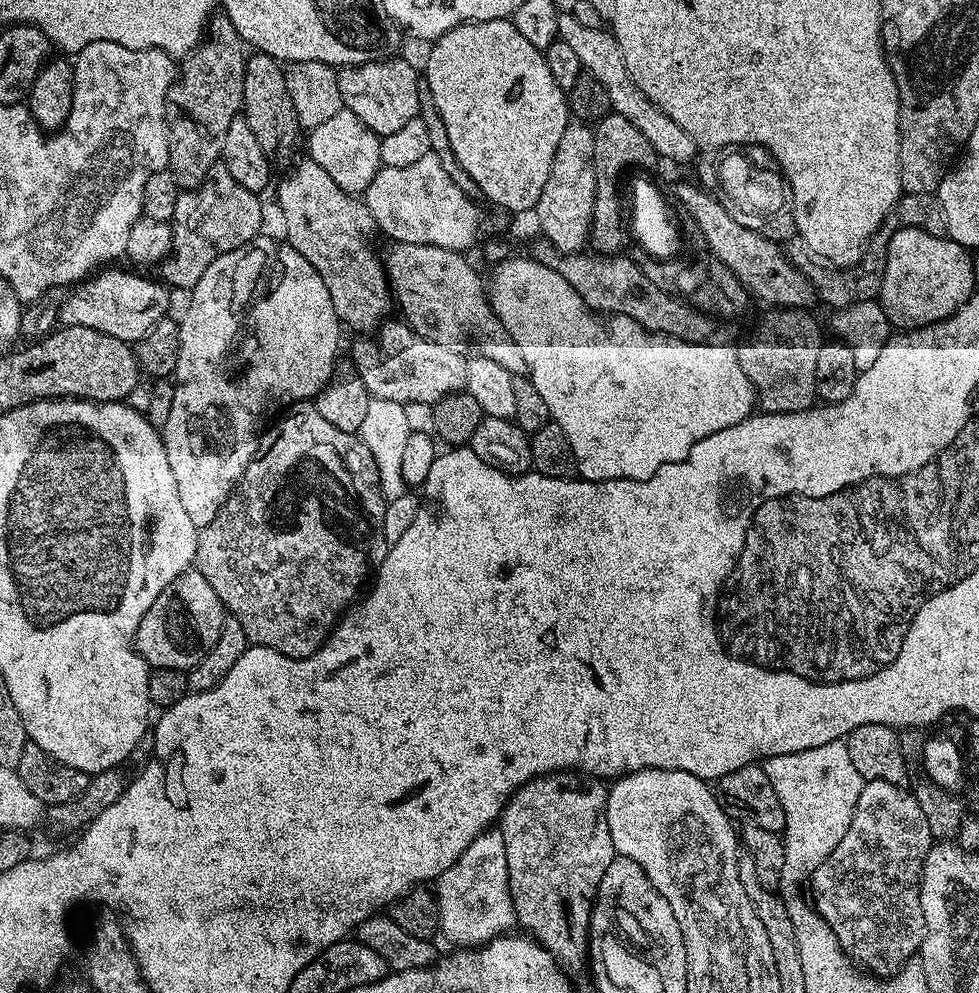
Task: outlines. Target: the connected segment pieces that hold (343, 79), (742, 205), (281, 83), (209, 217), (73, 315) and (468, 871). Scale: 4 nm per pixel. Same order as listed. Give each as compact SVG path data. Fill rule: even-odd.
M400 59L375 60L369 64L352 66L338 76L341 105L381 138L394 134L394 130L402 130L406 122L420 115L422 80L417 65L415 68L410 61Z
M745 144L725 151L720 160L720 173L716 176L714 192L723 200L728 212L738 222L761 231L784 215L789 215L793 207L792 192L788 188L788 179L780 168L780 163L774 159L772 153L759 144Z
M253 53L245 61L242 115L244 120L248 121L258 146L268 156L269 161L275 163L286 159L291 154L300 134L297 114L290 101L284 73L281 63L264 53Z
M217 162L209 170L199 188L181 191L170 221L172 250L158 268L164 275L163 283L173 289L191 290L214 258L222 258L222 254L230 254L230 250L238 250L257 239L261 235L260 223L264 220L260 199L257 193L238 186L223 162Z
M100 270L89 275L83 282L77 283L71 289L72 292L65 298L64 304L59 305L59 323L64 326L86 326L90 330L102 330L102 334L110 334L119 340L135 342L140 340L159 320L165 319L168 312L169 289L163 283L155 284L136 272L108 272L112 270Z
M485 830L480 833L466 850L434 881L436 905L440 911L439 931L444 932L452 946L475 948L489 944L496 936L511 933L517 927L516 911L512 905L512 896L508 893L508 867L506 866L506 842L502 842L499 830Z

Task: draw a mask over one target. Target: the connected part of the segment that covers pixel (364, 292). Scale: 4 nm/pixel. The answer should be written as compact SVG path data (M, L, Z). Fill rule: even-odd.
M301 160L289 176L281 178L276 188L276 204L284 223L283 239L318 270L322 282L326 282L326 290L330 290L330 302L334 302L341 325L349 324L360 334L371 333L394 304L388 274L381 257L376 257L372 249L372 235L378 232L374 218L363 199L343 192L338 182L312 160Z

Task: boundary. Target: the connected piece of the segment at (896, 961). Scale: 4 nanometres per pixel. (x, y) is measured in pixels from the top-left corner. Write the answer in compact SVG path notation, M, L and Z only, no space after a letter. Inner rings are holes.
M870 780L865 783L862 794L858 794L850 830L842 834L842 842L812 871L811 907L834 930L845 952L873 977L895 976L920 951L924 940L920 875L924 873L924 863L933 843L934 826L926 822L926 814L922 814L922 806L918 806L911 791L899 784Z

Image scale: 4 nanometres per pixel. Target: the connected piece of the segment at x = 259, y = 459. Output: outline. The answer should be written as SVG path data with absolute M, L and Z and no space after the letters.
M311 399L293 402L283 411L284 416L277 418L276 425L259 437L256 456L246 466L242 478L237 482L235 490L226 498L222 510L214 514L214 522L199 529L194 566L200 571L202 578L210 582L214 594L218 594L218 598L224 604L227 615L238 618L242 630L246 630L249 645L278 650L278 654L286 654L290 658L301 660L314 654L324 645L324 641L331 636L336 621L361 599L362 593L369 587L370 581L382 566L390 546L382 530L386 501L380 489L379 471L370 450L360 440L359 435L355 432L338 430L336 426L326 422L326 418L318 414L316 405Z

